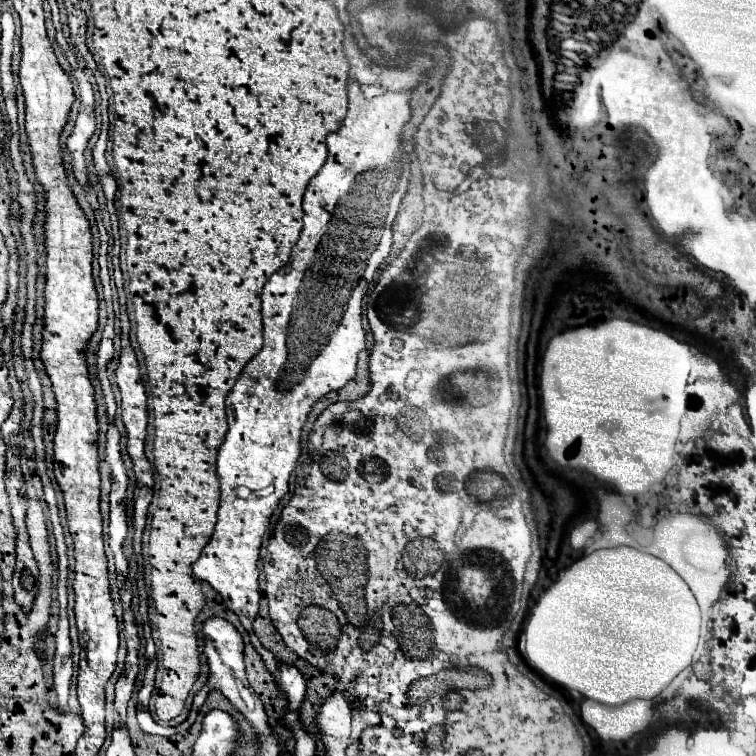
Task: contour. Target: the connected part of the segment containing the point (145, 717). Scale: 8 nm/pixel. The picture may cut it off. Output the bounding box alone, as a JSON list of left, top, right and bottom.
[138,706,172,736]

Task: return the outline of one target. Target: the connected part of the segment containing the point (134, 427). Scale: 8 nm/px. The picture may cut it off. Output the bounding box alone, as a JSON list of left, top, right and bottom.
[116,310,154,489]

